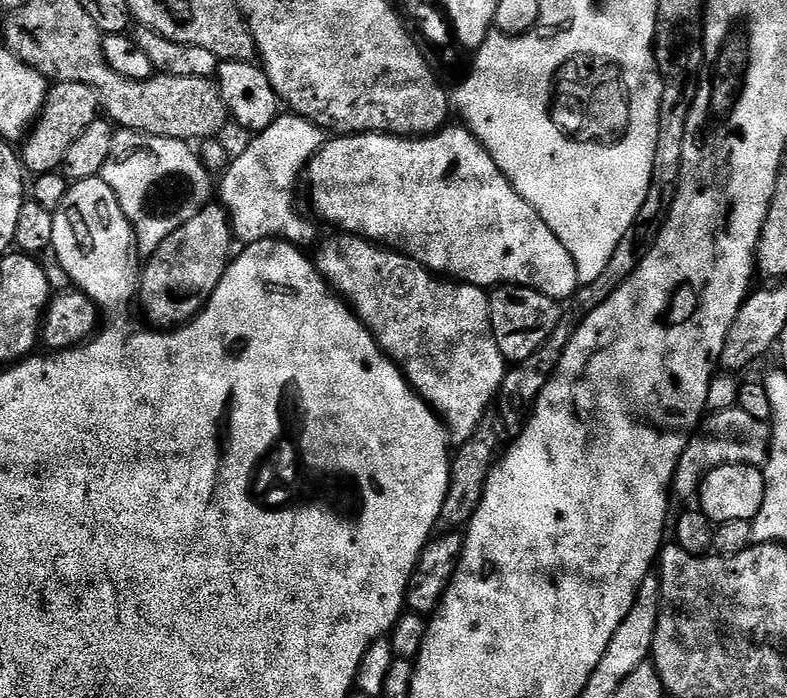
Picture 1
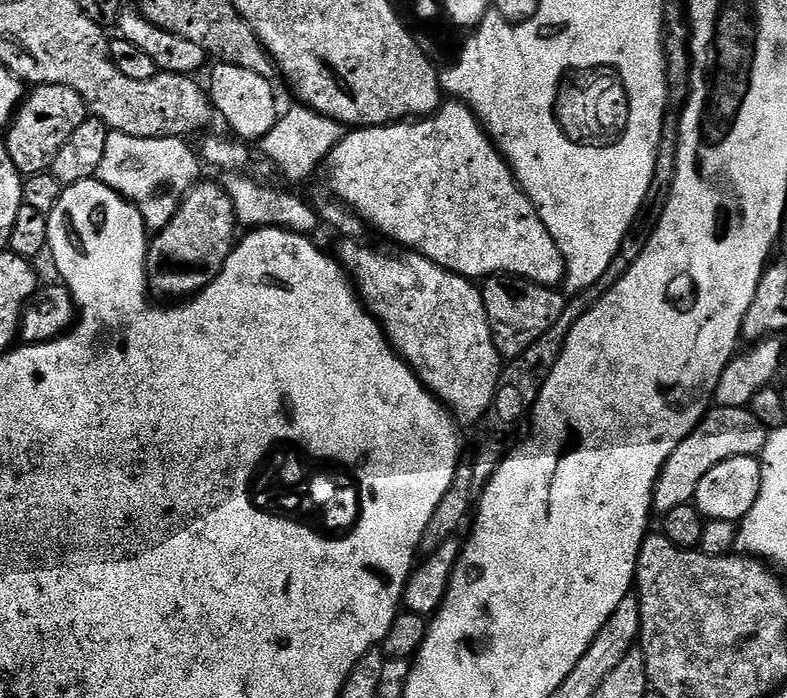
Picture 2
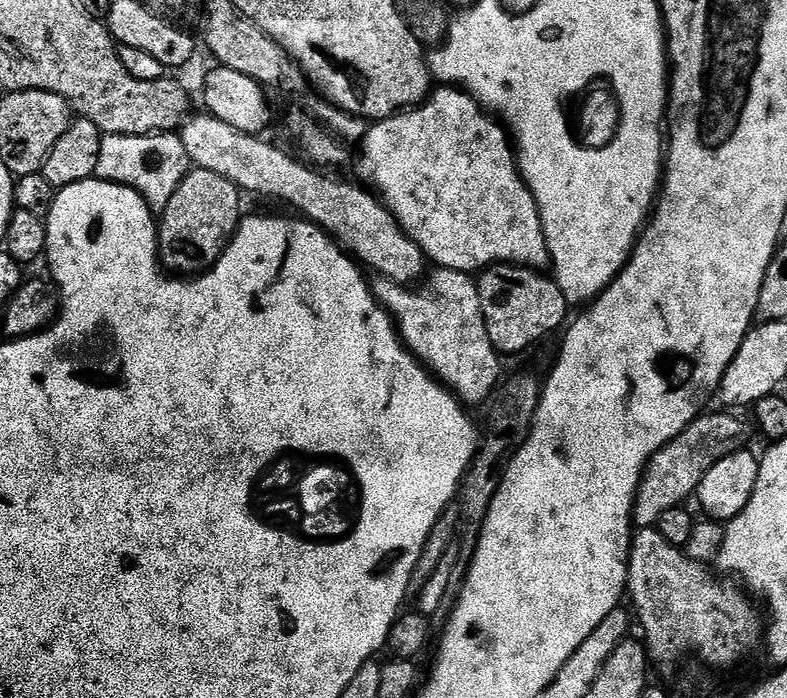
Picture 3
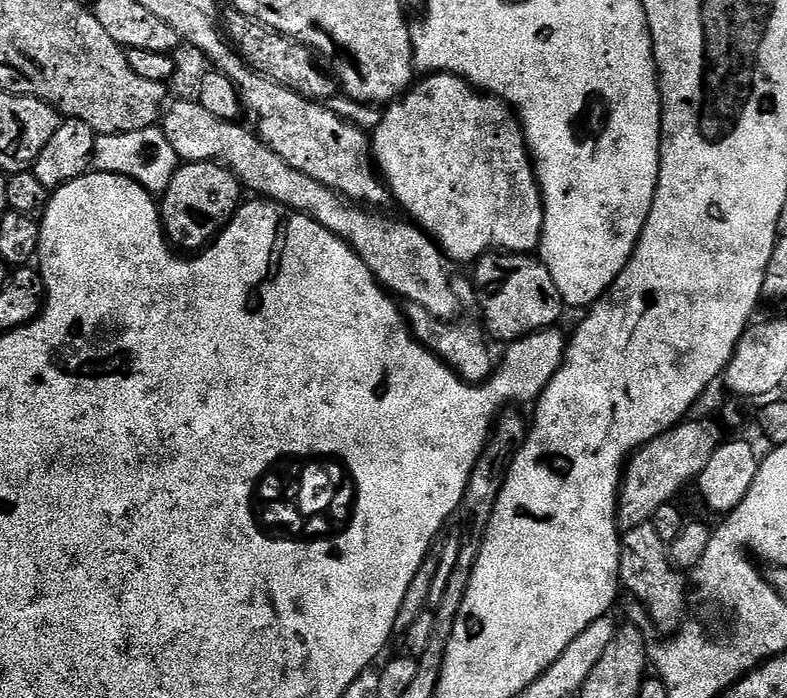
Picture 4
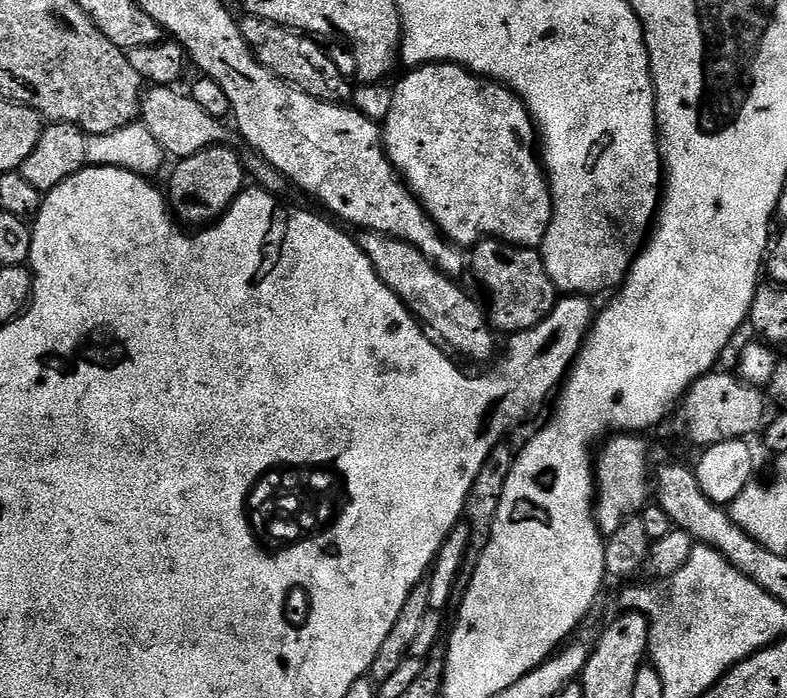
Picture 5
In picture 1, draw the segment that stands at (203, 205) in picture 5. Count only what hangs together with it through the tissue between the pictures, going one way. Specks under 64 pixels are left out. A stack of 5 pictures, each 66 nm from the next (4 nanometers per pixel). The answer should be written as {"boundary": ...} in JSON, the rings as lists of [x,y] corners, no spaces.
{"boundary":[[[209,202],[194,214],[152,256],[143,261],[144,269],[138,272],[138,304],[144,307],[143,319],[153,329],[171,330],[188,323],[206,305],[218,290],[218,282],[226,274],[233,259],[232,226],[228,223],[228,209],[216,202]]]}

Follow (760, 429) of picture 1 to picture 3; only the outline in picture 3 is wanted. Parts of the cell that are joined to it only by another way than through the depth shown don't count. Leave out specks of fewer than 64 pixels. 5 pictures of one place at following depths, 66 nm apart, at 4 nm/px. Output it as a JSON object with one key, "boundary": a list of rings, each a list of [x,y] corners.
{"boundary":[[[728,410],[720,412],[705,411],[696,417],[678,438],[674,438],[658,454],[652,456],[644,476],[640,479],[640,488],[636,491],[636,505],[632,511],[632,522],[637,529],[655,528],[656,520],[666,514],[666,510],[681,507],[684,500],[692,500],[702,478],[710,470],[710,466],[717,464],[723,456],[735,452],[744,440],[744,424],[739,415]]]}

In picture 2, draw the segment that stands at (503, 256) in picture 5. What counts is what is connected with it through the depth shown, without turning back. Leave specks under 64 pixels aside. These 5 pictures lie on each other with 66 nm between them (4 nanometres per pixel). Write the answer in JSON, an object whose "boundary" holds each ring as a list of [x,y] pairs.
{"boundary":[[[490,276],[483,281],[484,305],[486,314],[490,318],[490,330],[494,338],[494,346],[498,349],[501,357],[511,358],[522,354],[558,318],[562,318],[562,310],[566,303],[566,296],[556,292],[555,287],[546,284],[535,284],[529,280],[521,280],[518,276]]]}

